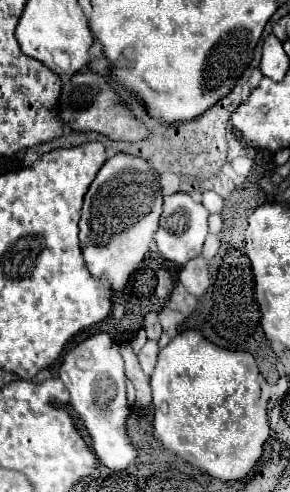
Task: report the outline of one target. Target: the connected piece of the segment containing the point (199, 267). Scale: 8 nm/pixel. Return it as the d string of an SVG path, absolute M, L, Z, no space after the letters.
M197 256L193 260L189 260L181 274L179 274L181 284L187 288L189 294L193 296L201 296L207 288L209 288L209 272L207 272L207 260Z

